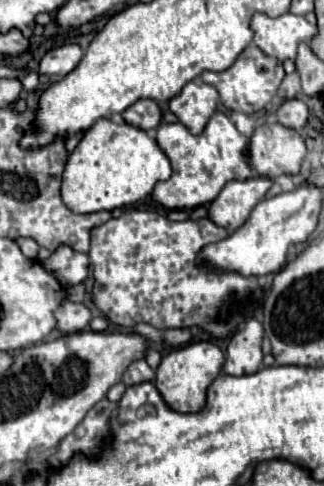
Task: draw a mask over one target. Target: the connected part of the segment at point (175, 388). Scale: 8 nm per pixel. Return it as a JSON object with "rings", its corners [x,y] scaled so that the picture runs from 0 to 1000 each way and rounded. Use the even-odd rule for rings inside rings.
{"rings":[[[614,702],[614,706],[552,714],[503,735],[497,751],[485,755],[478,796],[491,800],[497,817],[509,821],[509,829],[528,842],[540,842],[552,850],[620,846],[639,825],[639,796],[682,767],[688,743],[694,743],[694,730],[682,726],[682,718],[645,702]]]}

